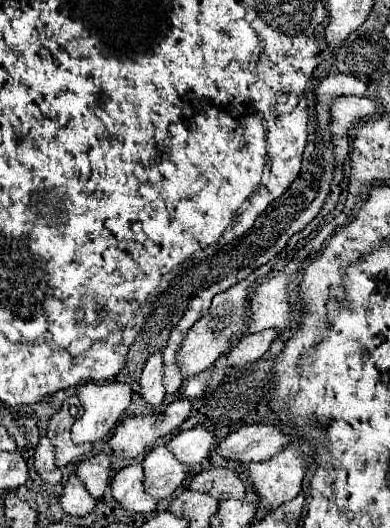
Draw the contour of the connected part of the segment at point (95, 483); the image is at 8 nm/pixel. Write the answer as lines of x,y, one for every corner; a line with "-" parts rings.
98,453
98,455
94,455
90,459
84,459
82,463
78,463
76,465
76,475
80,477
80,481
84,483
84,487
88,489
88,493
94,499
100,499
104,495
104,489
108,487
110,469
112,469
110,455

